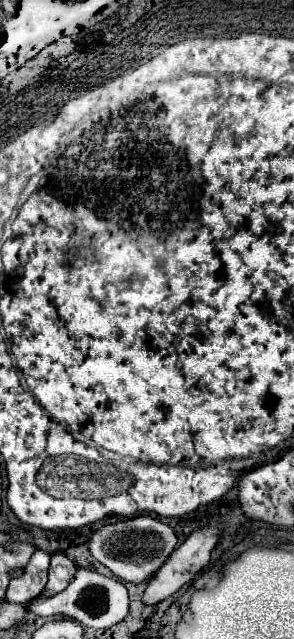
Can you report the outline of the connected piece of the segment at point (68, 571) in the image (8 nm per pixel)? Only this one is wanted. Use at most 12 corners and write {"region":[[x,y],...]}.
{"region":[[61,552],[51,556],[49,582],[39,598],[49,598],[71,582],[75,564]]}

